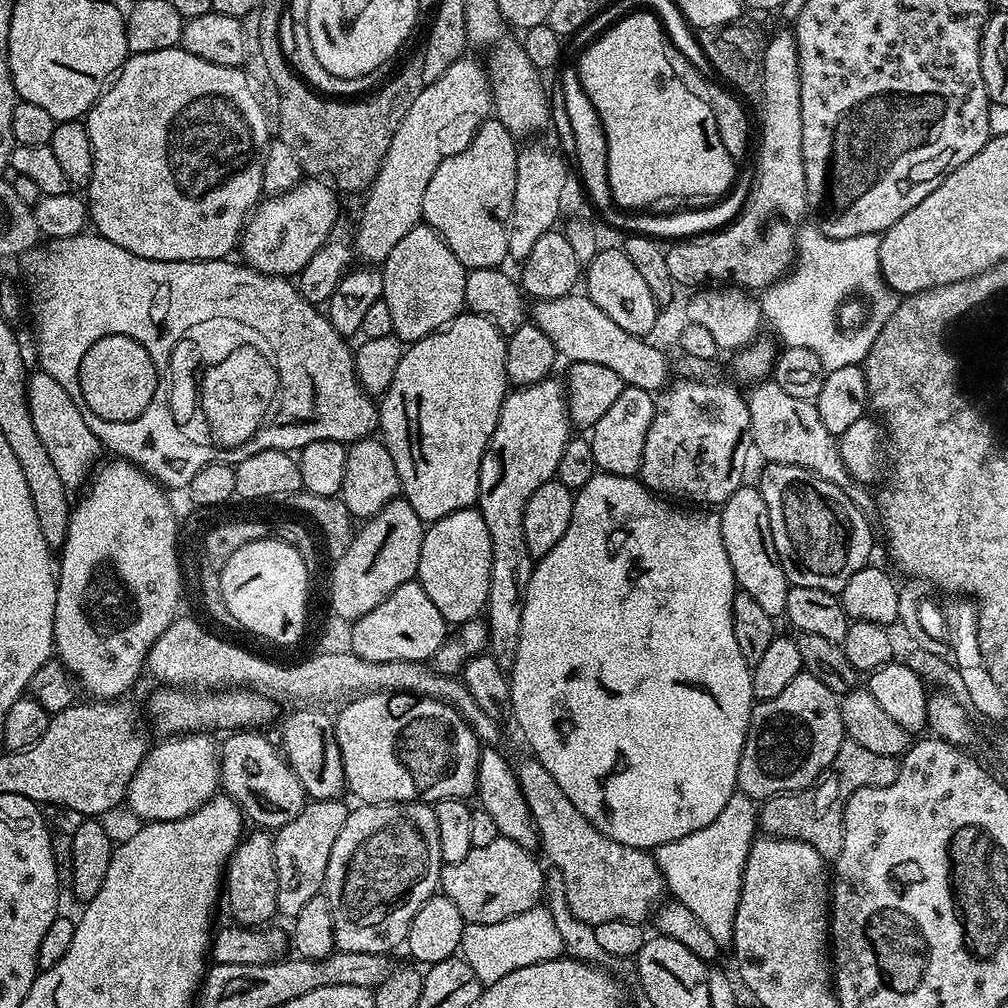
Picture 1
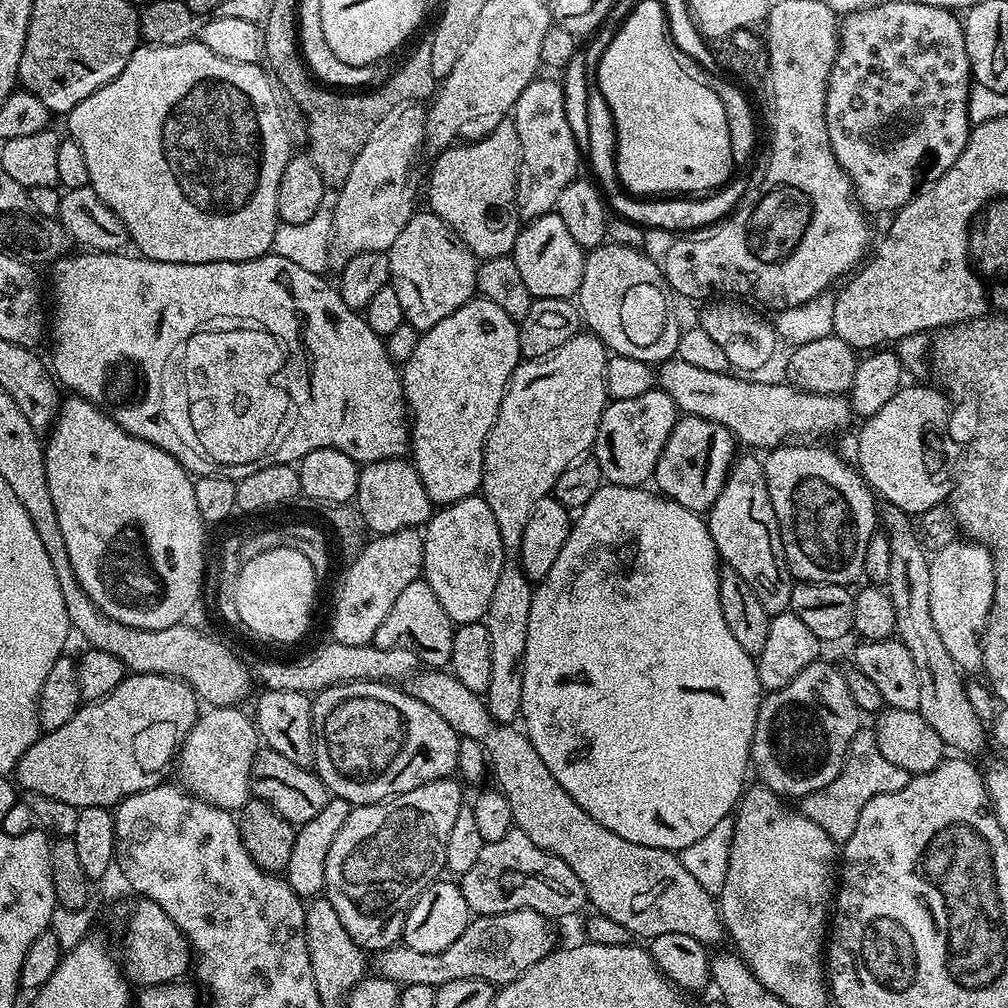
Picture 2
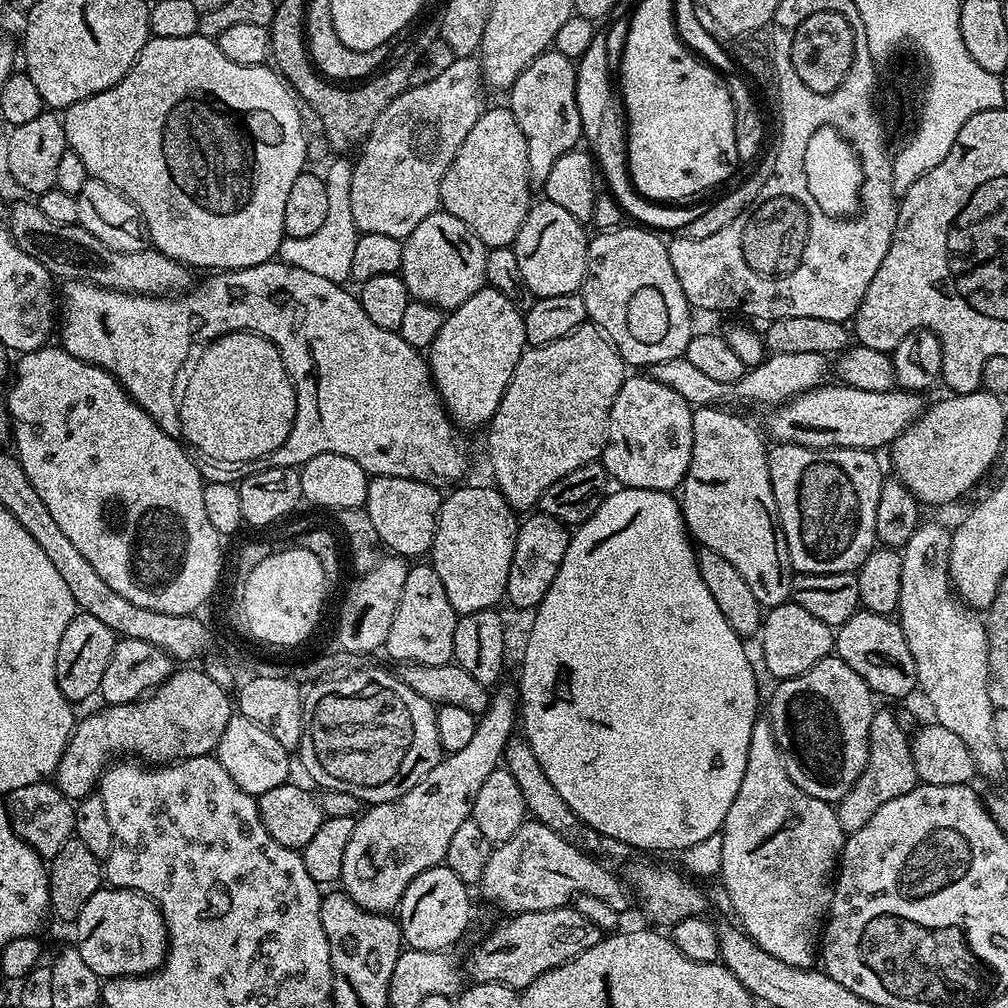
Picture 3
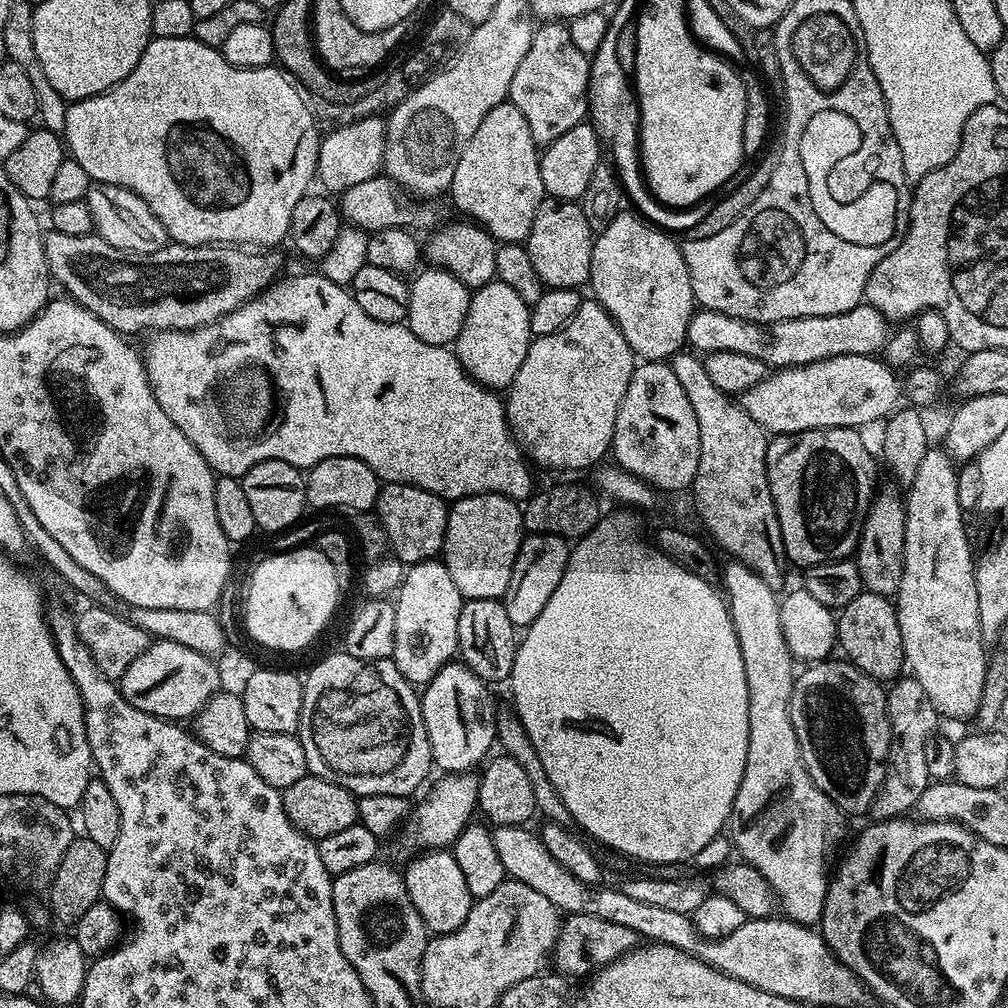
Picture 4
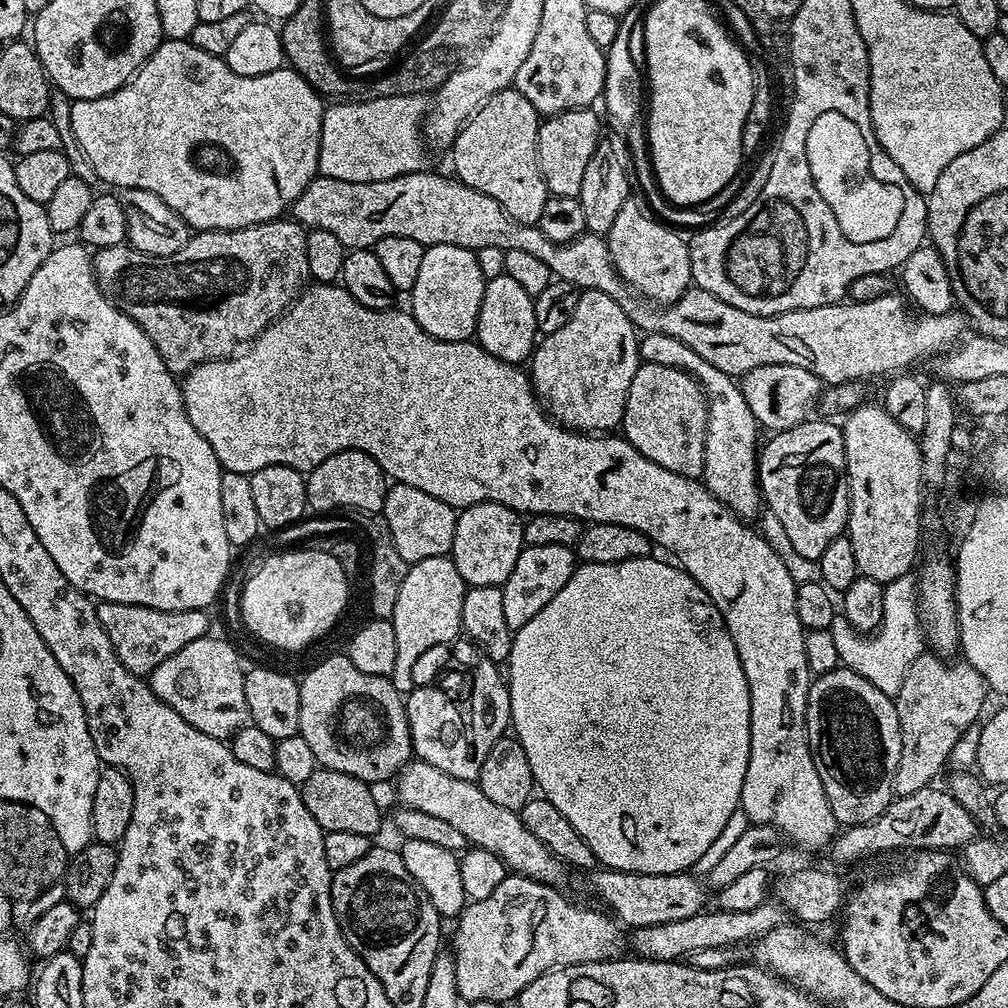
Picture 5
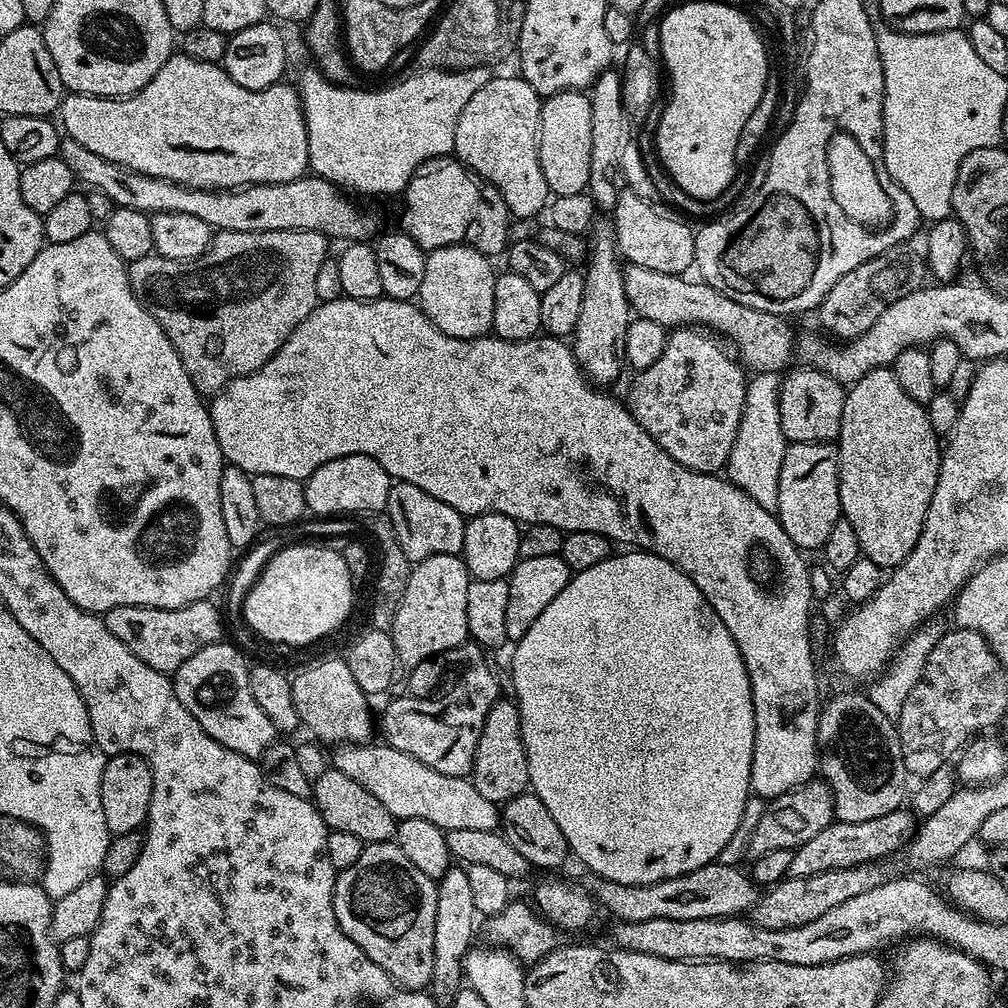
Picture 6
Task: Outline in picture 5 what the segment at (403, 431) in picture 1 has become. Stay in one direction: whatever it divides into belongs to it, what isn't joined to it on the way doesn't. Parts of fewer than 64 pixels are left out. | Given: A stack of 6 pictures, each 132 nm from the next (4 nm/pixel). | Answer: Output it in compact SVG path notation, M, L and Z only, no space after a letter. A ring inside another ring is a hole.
M499 276L484 285L482 310L478 314L475 343L488 352L493 360L501 360L510 366L520 366L531 357L538 343L536 319L534 318L535 299L514 282L509 276Z

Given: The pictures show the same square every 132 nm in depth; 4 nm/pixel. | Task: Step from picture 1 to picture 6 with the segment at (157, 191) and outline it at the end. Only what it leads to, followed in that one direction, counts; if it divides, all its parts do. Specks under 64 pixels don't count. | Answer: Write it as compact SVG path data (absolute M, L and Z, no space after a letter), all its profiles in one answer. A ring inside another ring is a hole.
M173 54L166 62L166 66L162 66L162 70L158 70L158 74L154 74L154 78L150 78L146 87L141 92L135 92L132 96L109 98L107 96L82 96L79 94L65 95L60 102L58 116L64 119L63 131L71 139L82 142L82 146L86 146L86 150L94 150L94 154L102 154L102 158L106 158L123 168L134 170L138 174L173 180L176 184L183 184L185 188L231 190L249 184L281 184L296 180L309 171L304 107L300 104L299 91L293 85L291 88L288 82L281 82L274 86L266 86L266 90L246 90L246 86L238 86L238 82L234 82L234 78L230 78L230 74L225 72L220 64L198 62L183 54Z

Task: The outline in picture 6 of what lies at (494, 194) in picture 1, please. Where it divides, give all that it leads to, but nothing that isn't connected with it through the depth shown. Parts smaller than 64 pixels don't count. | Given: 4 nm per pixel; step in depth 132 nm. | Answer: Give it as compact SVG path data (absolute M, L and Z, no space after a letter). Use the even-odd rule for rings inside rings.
M496 74L474 98L470 98L470 102L466 102L466 110L462 110L458 118L455 159L479 179L494 185L515 219L517 216L520 220L528 220L539 212L541 215L550 200L536 149L541 103L541 96L523 76Z

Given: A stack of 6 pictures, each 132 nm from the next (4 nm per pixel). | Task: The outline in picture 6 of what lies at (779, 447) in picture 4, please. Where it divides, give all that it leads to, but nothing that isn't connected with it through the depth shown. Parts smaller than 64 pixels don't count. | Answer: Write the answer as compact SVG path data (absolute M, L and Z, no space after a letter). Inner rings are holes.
M789 443L782 458L781 473L778 476L778 506L776 515L780 517L782 530L790 534L790 542L794 542L797 548L823 549L826 538L830 538L830 530L834 530L834 522L842 518L840 511L840 457L835 443L805 444Z

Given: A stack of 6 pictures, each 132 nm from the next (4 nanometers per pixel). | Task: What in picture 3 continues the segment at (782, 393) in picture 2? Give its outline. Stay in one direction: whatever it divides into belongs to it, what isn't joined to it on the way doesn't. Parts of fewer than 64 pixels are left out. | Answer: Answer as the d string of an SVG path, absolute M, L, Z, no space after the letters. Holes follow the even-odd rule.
M826 382L818 388L798 394L785 404L773 407L773 441L807 448L887 449L926 407L925 397L918 392L871 392L854 389L843 382L833 383Z

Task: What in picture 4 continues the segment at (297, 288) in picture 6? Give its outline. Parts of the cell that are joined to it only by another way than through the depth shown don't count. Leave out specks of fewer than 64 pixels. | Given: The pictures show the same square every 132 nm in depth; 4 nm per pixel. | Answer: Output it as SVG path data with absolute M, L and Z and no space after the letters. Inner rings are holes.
M49 231L44 236L44 256L48 259L48 270L53 281L56 280L65 288L67 295L88 309L97 316L102 322L106 322L121 334L129 334L128 332L148 332L152 334L187 334L194 331L196 328L209 327L229 316L232 312L237 312L244 304L251 304L252 299L259 296L267 288L275 285L280 272L280 256L276 250L249 250L244 246L186 246L169 242L164 245L162 250L154 250L153 252L123 252L114 246L110 246L110 242L106 242L101 236L79 236L72 237L71 234L62 234L61 232Z

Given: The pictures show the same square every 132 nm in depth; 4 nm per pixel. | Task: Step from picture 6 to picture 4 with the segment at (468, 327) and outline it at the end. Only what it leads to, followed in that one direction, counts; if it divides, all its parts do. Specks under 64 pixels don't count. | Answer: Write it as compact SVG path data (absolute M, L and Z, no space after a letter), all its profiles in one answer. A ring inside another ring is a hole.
M421 267L410 280L406 327L422 344L455 345L462 330L462 322L466 322L471 301L472 292L457 276L445 268Z

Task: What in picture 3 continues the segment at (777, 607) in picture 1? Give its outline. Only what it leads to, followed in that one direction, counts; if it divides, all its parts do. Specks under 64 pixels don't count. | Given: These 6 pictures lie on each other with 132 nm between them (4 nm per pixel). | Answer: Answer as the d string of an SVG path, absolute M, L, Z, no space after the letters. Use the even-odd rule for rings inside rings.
M700 406L692 413L692 457L682 485L684 496L679 497L680 510L684 513L684 524L693 541L714 550L714 554L722 554L722 558L726 558L726 562L746 578L754 598L769 609L789 603L794 569L774 502L768 448L763 438L742 417L724 410L720 406Z

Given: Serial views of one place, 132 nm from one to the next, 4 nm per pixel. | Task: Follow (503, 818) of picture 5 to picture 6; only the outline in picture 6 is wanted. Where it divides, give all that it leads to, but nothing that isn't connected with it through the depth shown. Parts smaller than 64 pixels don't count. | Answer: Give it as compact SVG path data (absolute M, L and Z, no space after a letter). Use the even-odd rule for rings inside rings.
M369 742L363 746L340 746L331 753L331 767L342 770L342 774L350 774L358 786L370 790L386 810L395 816L397 821L406 818L426 818L426 822L434 822L434 826L443 828L445 833L450 830L493 830L500 823L500 808L490 802L490 798L482 798L478 790L474 790L471 779L463 776L447 776L438 774L438 770L430 770L422 762L418 762L410 754L402 750L394 750L387 742Z

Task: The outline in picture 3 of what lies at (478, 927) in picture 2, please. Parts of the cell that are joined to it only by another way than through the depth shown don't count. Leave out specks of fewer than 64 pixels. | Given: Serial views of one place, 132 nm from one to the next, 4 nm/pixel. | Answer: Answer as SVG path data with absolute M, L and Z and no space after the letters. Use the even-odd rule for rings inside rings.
M565 906L554 910L541 912L522 912L508 918L505 924L500 924L466 960L466 972L478 984L498 982L507 984L509 988L523 990L534 982L546 970L554 970L590 950L597 944L602 933L594 922L582 918L575 906Z

